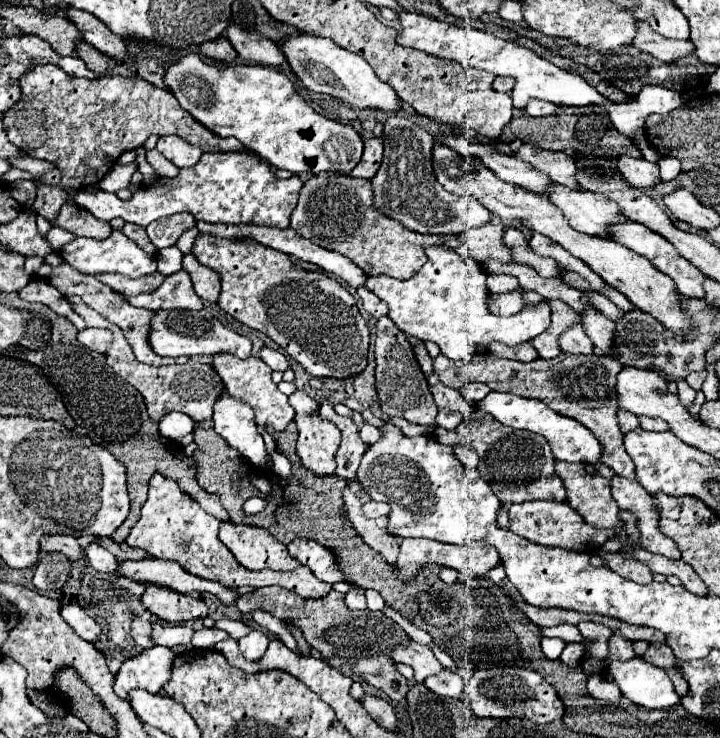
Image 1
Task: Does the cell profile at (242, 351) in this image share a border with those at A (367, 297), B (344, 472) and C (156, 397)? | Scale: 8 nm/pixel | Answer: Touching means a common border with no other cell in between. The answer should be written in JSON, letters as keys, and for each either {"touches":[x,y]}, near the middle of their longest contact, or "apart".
{"A":"apart","B":"apart","C":{"touches":[197,356]}}

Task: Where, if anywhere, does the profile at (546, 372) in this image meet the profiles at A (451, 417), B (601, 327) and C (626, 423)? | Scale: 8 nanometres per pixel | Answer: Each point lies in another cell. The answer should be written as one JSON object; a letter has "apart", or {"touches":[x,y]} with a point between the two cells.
{"A":{"touches":[440,379]},"B":{"touches":[602,353]},"C":{"touches":[618,423]}}

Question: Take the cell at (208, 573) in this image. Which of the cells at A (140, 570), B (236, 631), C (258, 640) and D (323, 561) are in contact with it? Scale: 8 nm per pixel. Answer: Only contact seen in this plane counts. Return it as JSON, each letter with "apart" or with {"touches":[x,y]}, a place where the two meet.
{"A":{"touches":[193,574]},"B":"apart","C":"apart","D":{"touches":[315,574]}}

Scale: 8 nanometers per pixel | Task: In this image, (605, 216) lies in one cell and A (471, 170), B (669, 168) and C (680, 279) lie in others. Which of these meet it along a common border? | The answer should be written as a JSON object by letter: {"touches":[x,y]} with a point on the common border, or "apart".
{"A":{"touches":[570,222]},"B":"apart","C":{"touches":[613,224]}}

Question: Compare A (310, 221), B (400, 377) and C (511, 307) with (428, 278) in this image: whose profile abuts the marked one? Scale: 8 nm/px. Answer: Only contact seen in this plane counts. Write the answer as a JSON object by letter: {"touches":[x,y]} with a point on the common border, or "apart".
{"A":{"touches":[415,272]},"B":{"touches":[399,328]},"C":{"touches":[497,314]}}

